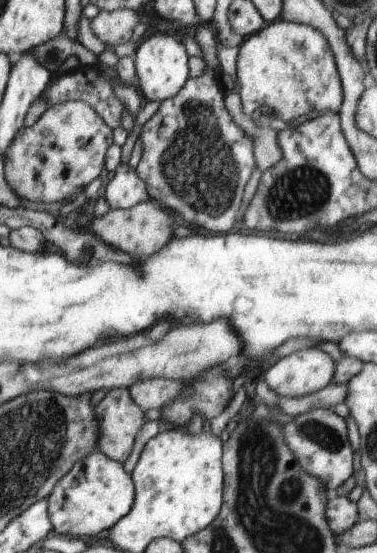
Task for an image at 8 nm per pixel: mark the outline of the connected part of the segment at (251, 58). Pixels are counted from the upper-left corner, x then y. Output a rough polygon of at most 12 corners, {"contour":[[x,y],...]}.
{"contour":[[282,19],[239,46],[243,112],[338,112],[326,37]]}

